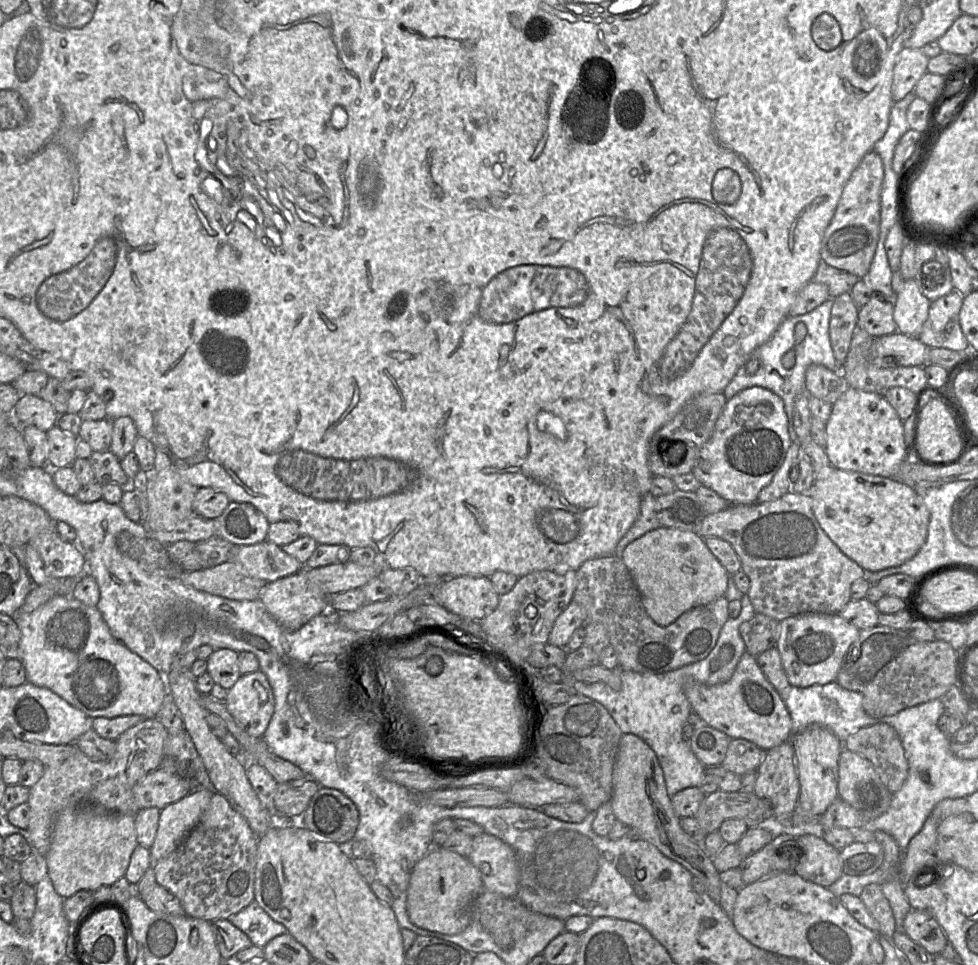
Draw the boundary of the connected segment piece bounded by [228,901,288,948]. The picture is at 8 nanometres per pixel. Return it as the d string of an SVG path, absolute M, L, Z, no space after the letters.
M256 901L228 920L244 932L253 945L261 948L276 936L288 933L287 928L273 920Z

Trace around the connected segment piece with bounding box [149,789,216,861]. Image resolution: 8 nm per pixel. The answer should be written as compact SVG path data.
M194 789L184 798L161 809L155 840L149 849L153 861L165 858L180 846L200 821L214 792Z

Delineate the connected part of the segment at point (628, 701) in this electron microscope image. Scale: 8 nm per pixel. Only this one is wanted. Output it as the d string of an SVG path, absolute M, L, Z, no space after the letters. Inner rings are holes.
M743 595L739 616L734 619L729 618L725 622L712 651L707 657L695 663L659 674L621 670L622 686L619 691L614 691L603 682L587 683L576 680L572 684L573 694L582 694L602 704L623 734L637 735L651 747L663 770L666 790L670 797L681 790L699 787L706 774L706 767L694 755L689 741L685 740L682 735L683 727L692 712L692 707L683 690L685 680L693 679L706 686L728 682L733 676L741 656L746 652L746 646L739 633L739 627L743 622L752 619L755 614L756 612L748 595ZM725 645L733 647L733 657L725 666L712 672L710 668L711 662Z

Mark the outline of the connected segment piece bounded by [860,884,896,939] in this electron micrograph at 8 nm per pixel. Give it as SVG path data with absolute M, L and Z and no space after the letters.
M869 884L865 886L860 899L865 904L871 916L880 924L879 933L891 939L896 932L895 918L891 906L883 894L881 885Z

